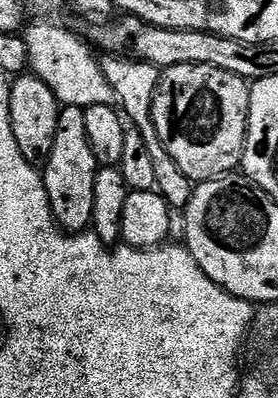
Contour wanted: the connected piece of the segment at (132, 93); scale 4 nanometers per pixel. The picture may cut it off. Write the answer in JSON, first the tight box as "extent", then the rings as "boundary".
{"extent":[101,57,194,209],"boundary":[[[121,57],[103,58],[101,65],[121,114],[128,120],[129,126],[140,129],[140,137],[144,137],[144,145],[148,145],[148,154],[151,155],[152,165],[156,169],[156,189],[172,209],[185,209],[190,204],[190,198],[194,192],[192,181],[183,173],[180,165],[172,161],[168,149],[164,149],[156,133],[154,124],[154,94],[160,78],[159,68],[152,66],[151,63],[145,63],[143,59]]]}

